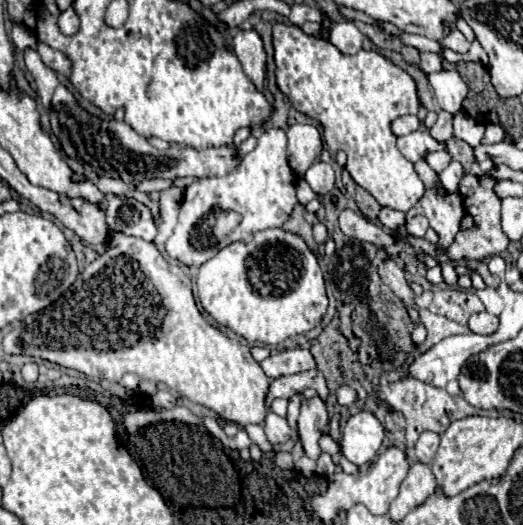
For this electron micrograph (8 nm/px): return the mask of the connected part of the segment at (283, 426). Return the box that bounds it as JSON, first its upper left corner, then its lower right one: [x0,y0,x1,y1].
[264,412,290,444]

